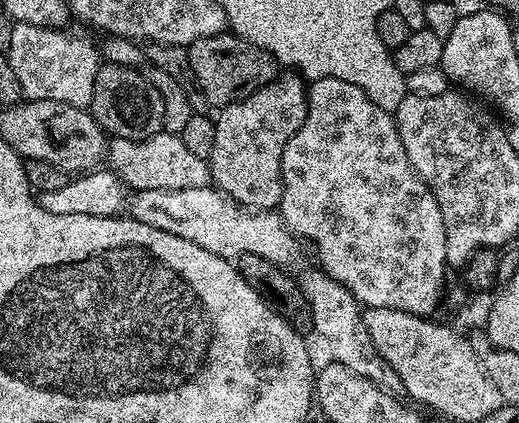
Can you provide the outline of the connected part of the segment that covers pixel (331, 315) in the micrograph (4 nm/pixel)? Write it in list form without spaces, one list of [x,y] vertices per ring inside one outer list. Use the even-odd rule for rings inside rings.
[[[323,270],[315,271],[299,273],[298,283],[302,294],[306,294],[306,298],[310,302],[310,314],[315,335],[320,335],[328,343],[328,348],[332,351],[331,359],[335,363],[341,364],[346,370],[379,384],[385,390],[399,389],[400,379],[390,370],[388,363],[376,354],[374,346],[366,334],[361,305],[356,303],[350,290],[346,290],[346,286],[342,286],[337,280],[330,278]]]

